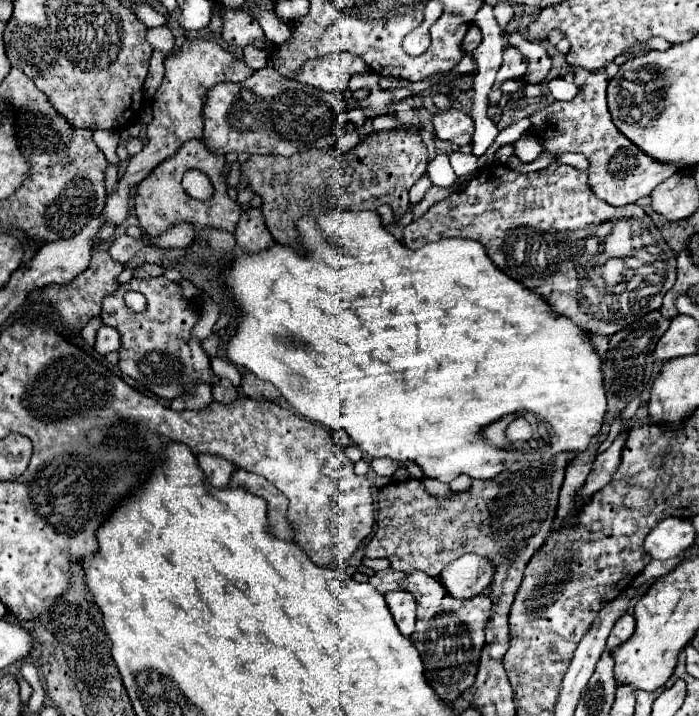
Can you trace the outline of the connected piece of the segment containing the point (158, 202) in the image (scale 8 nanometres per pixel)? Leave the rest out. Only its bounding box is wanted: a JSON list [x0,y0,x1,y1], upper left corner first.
[134,140,240,242]

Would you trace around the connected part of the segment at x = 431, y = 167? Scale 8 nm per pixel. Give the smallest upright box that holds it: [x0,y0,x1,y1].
[428,154,458,188]

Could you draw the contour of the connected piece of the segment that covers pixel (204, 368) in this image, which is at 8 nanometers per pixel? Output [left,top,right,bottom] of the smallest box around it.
[100,276,216,400]

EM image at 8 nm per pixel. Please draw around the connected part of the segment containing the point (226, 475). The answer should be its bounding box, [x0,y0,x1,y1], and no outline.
[198,454,234,488]

